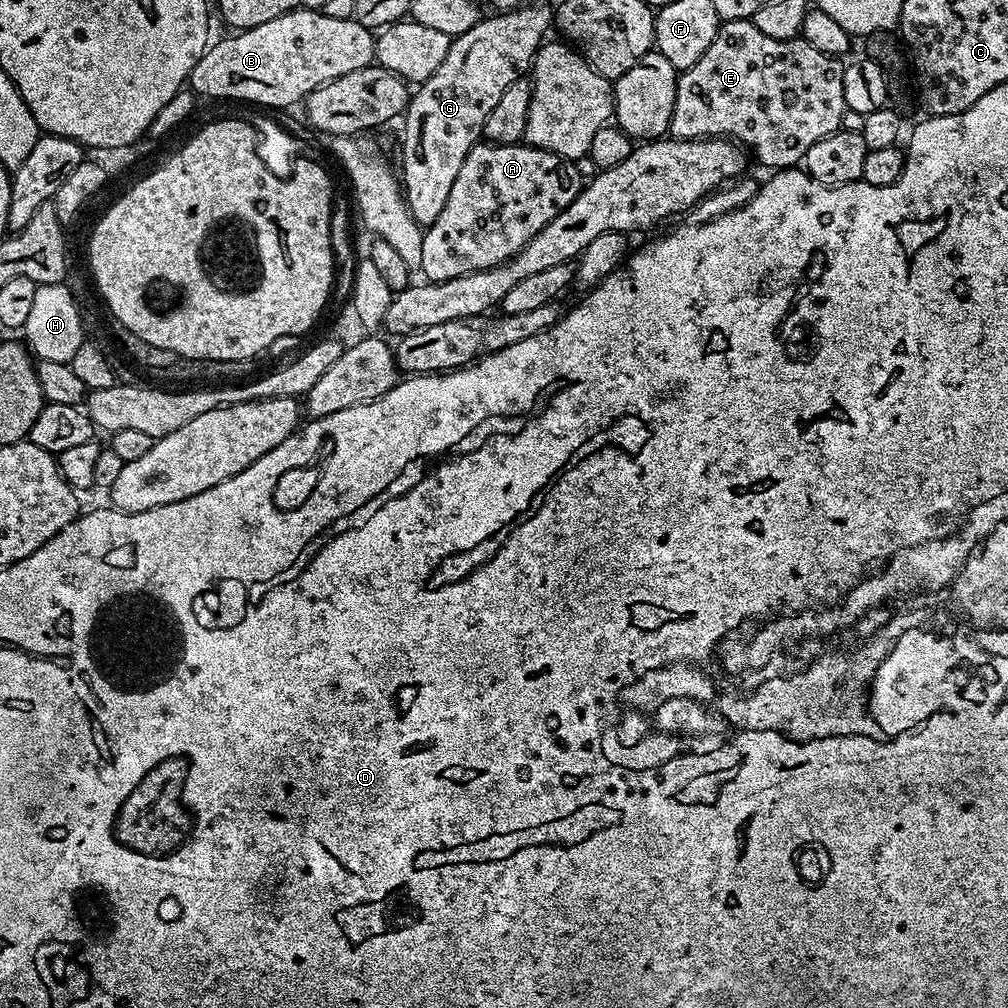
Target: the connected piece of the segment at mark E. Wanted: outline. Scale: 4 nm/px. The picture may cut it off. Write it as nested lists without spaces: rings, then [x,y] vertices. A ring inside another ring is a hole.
[[[751,19],[746,20],[725,20],[720,25],[718,34],[714,42],[710,42],[710,50],[694,62],[694,66],[683,69],[677,79],[677,94],[674,102],[673,116],[670,118],[668,132],[677,140],[702,139],[704,137],[725,137],[730,141],[739,142],[751,155],[756,155],[756,160],[760,164],[765,164],[768,170],[779,170],[799,165],[804,159],[806,150],[814,146],[814,142],[822,142],[830,134],[841,131],[844,114],[846,111],[846,94],[842,94],[842,78],[844,77],[844,64],[835,56],[822,54],[822,50],[814,50],[810,42],[803,38],[794,40],[779,40],[770,38],[754,26]]]

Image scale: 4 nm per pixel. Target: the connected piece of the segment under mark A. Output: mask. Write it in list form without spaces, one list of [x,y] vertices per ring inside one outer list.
[[[477,142],[466,154],[442,214],[427,225],[419,271],[428,282],[446,282],[506,262],[580,192],[582,181],[575,163],[563,156],[518,144]]]

